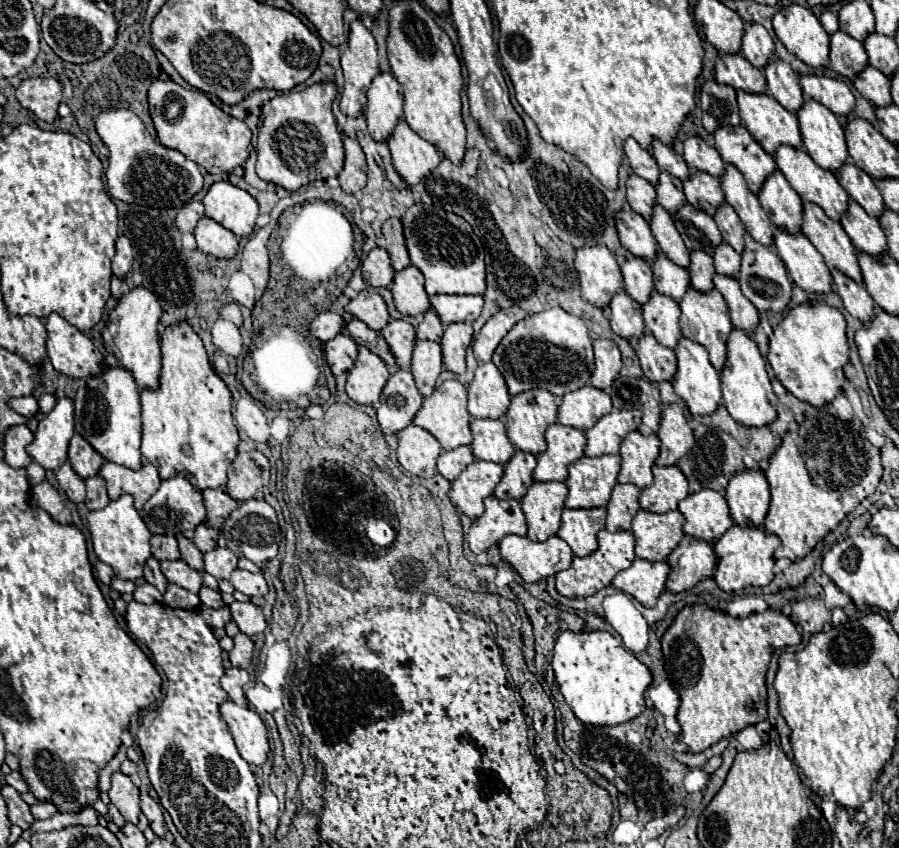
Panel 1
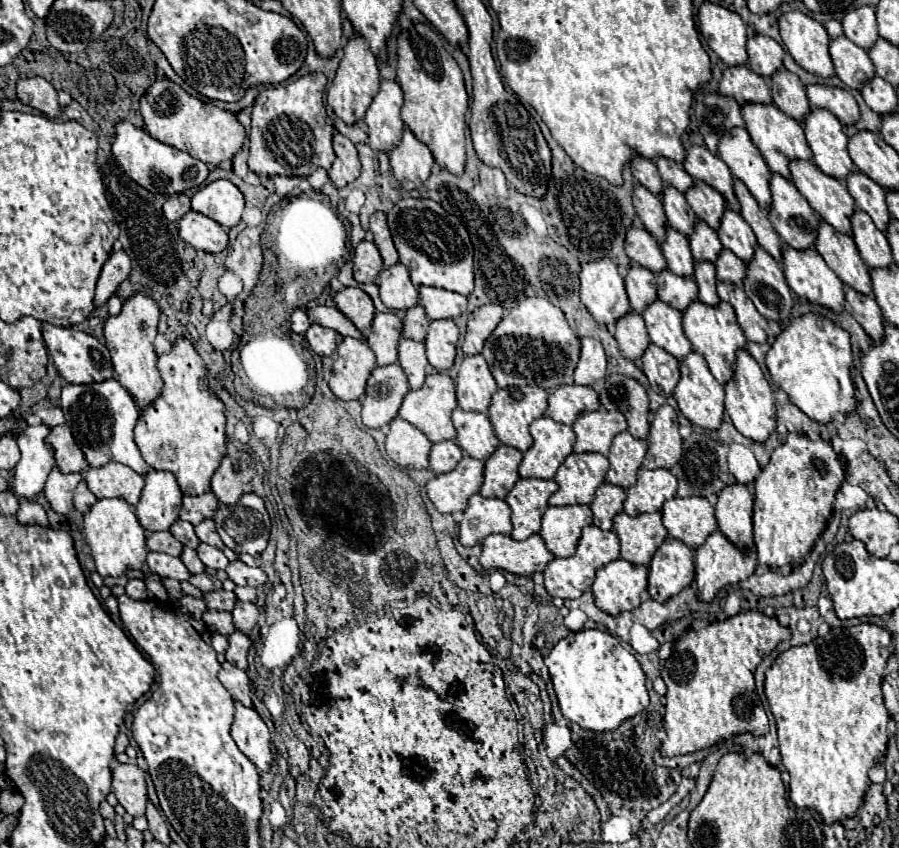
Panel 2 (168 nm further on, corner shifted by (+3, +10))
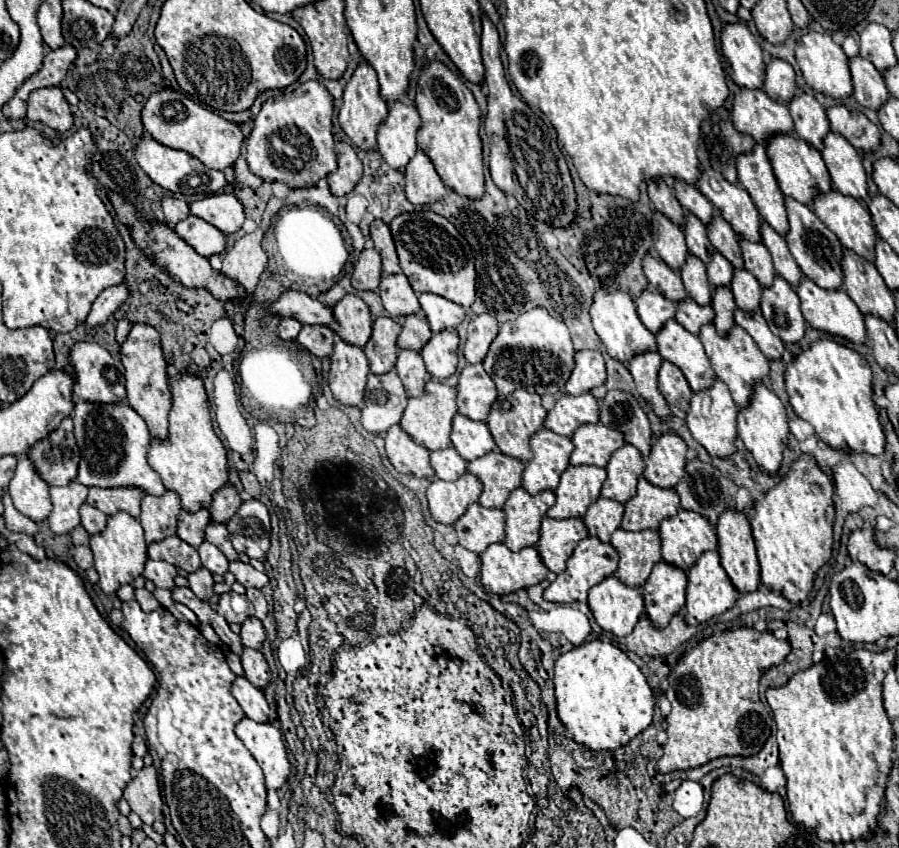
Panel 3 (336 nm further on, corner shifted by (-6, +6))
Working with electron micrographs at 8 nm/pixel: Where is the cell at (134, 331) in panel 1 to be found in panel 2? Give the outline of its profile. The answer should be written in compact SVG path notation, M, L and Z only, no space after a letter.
M134 294L132 298L124 302L122 312L118 316L110 316L104 324L104 338L110 350L116 380L130 392L130 396L134 398L140 410L148 408L160 396L160 390L164 386L156 368L158 356L152 346L154 336L156 336L158 316L160 312L158 312L156 302L152 302L152 298L148 298L146 294Z

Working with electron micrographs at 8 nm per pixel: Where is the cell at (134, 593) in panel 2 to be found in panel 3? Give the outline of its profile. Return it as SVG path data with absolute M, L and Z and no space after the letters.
M137 588L137 590L135 590L135 600L137 600L139 606L143 608L143 612L151 612L151 610L157 610L157 608L161 606L147 588Z

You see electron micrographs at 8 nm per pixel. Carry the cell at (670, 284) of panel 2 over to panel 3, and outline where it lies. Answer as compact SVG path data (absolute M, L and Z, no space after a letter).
M683 298L677 302L675 320L685 326L691 334L699 334L699 328L707 322L713 322L713 308L711 306L699 306L693 302L693 298Z

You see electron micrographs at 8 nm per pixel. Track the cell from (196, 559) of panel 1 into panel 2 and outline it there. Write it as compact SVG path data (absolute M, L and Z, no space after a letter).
M184 548L184 552L182 552L180 558L182 558L184 566L190 570L190 574L200 574L200 572L204 572L204 564L200 562L198 554L196 554L192 548Z

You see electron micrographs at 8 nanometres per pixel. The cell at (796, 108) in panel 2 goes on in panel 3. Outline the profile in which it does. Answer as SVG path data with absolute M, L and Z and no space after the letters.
M795 94L787 104L791 118L795 122L795 132L799 138L807 140L817 150L823 148L823 138L829 132L829 120L825 108L811 94Z

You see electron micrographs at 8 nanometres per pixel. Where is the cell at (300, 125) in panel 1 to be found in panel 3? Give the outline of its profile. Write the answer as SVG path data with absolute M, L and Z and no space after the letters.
M303 82L297 90L279 92L267 98L255 116L253 132L247 140L247 164L251 172L267 182L283 180L293 188L315 184L337 170L333 150L333 96L323 82Z

